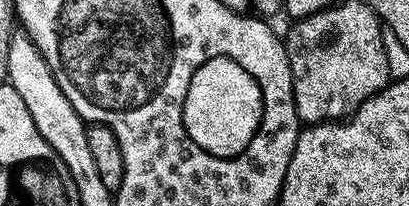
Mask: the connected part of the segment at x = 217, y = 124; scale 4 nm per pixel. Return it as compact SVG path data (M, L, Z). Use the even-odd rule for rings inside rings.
M229 53L209 57L209 65L197 73L187 93L187 105L179 109L179 115L181 129L185 127L187 135L197 141L197 147L213 149L219 155L243 155L247 161L261 161L247 169L273 165L277 159L275 115L267 107L265 87L249 67Z

